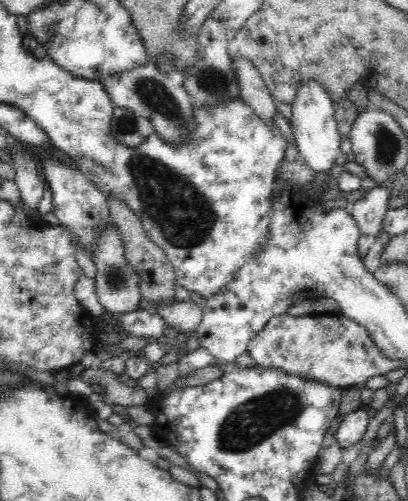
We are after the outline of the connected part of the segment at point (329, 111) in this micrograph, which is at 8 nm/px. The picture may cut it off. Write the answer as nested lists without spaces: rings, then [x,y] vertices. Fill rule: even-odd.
[[[315,80],[306,82],[298,87],[294,102],[291,104],[293,111],[291,116],[291,128],[294,133],[294,143],[298,159],[307,164],[314,176],[320,172],[326,172],[340,163],[342,159],[340,146],[342,140],[334,118],[335,108],[324,91],[324,87]]]

